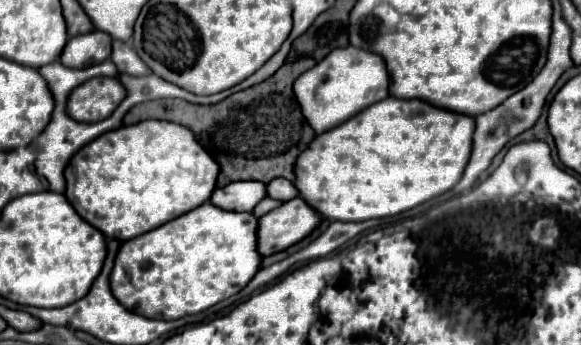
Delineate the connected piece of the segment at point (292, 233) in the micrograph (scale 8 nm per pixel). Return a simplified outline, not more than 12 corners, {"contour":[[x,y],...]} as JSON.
{"contour":[[302,198],[258,218],[262,256],[306,238],[318,224]]}

